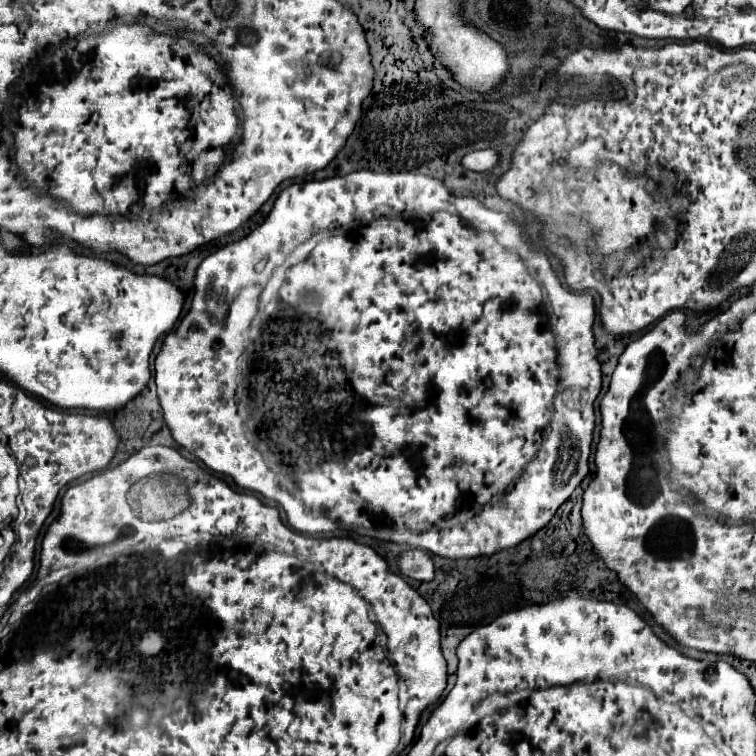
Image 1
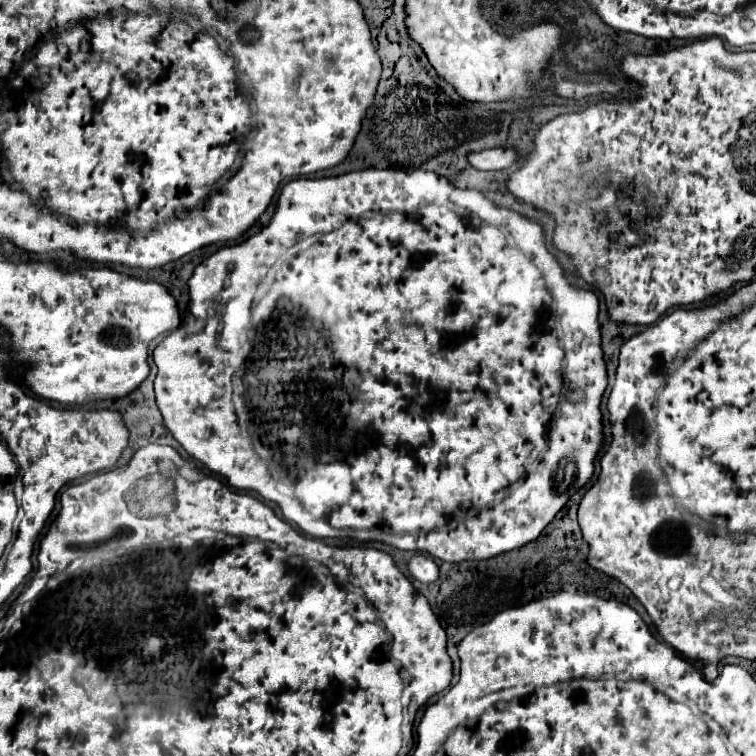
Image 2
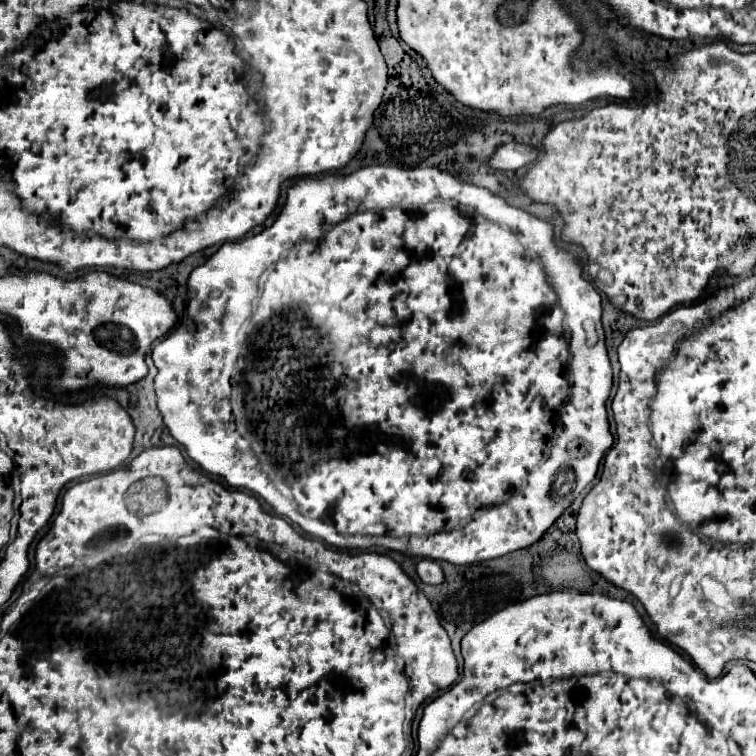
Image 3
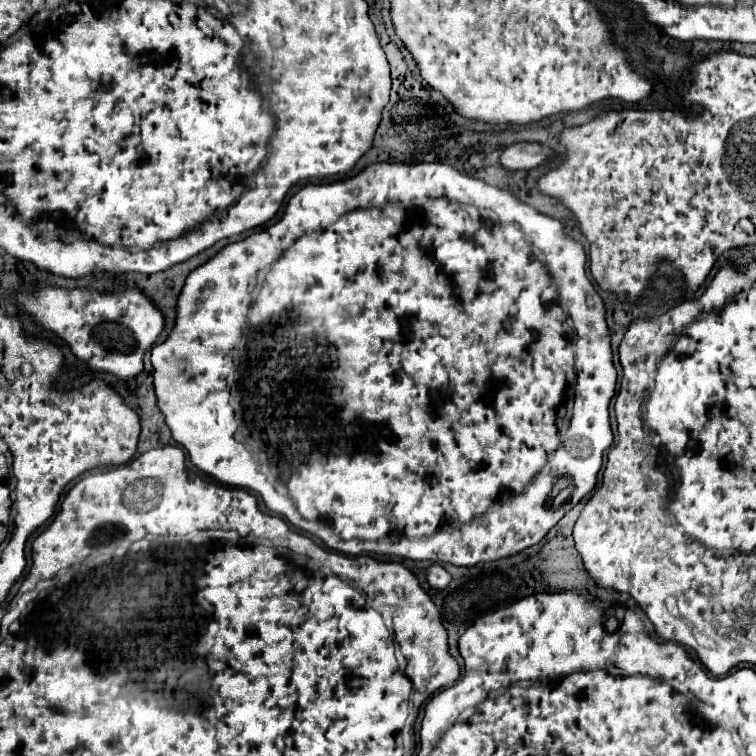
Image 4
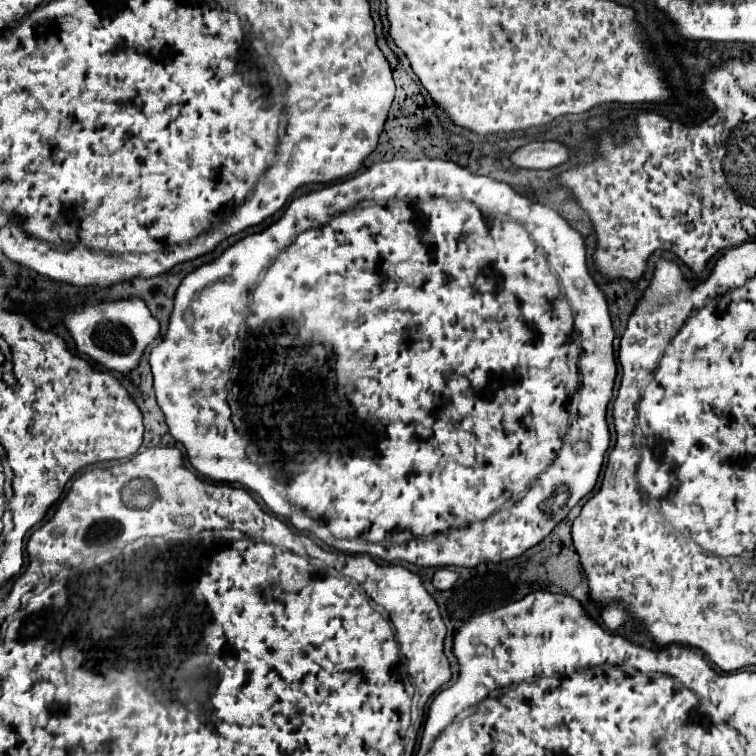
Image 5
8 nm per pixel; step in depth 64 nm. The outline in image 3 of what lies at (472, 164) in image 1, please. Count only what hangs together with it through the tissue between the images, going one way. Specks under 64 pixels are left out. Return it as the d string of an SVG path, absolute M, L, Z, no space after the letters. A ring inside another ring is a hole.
M504 144L496 148L492 156L488 156L486 164L494 170L520 170L536 160L536 150L526 144Z

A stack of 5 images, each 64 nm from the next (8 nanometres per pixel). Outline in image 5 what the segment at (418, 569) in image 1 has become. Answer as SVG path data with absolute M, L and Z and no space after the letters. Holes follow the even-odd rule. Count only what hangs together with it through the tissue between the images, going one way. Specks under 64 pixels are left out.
M438 568L432 576L432 584L438 590L450 590L456 580L458 580L458 572L454 572L454 570L450 572L448 568Z

